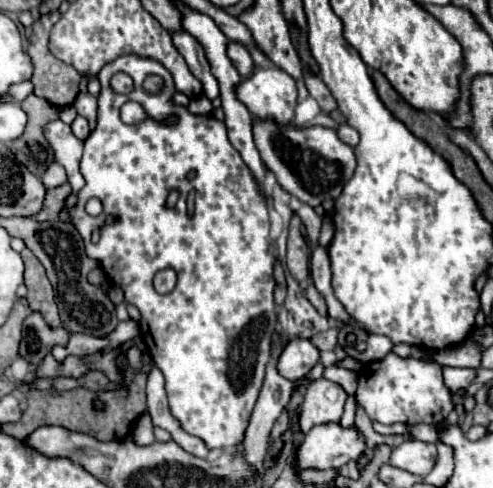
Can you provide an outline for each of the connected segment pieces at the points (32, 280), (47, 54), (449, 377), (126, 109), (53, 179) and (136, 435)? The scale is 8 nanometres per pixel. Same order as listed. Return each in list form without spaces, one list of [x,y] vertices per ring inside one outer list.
[[[27,247],[21,251],[21,257],[25,263],[25,285],[29,289],[27,301],[29,301],[31,311],[39,311],[49,325],[61,327],[55,293],[53,293],[53,287],[45,275],[45,267]]]
[[[41,15],[41,19],[37,19],[33,23],[33,33],[29,37],[29,47],[27,47],[27,53],[31,57],[31,63],[33,63],[33,85],[35,85],[35,95],[47,99],[49,103],[57,105],[57,107],[65,107],[65,105],[71,105],[79,93],[79,73],[67,65],[67,63],[61,63],[59,59],[55,59],[51,55],[51,51],[47,49],[47,43],[49,43],[49,31],[53,27],[53,19],[51,15]]]
[[[443,367],[443,377],[445,377],[445,383],[451,391],[457,391],[457,389],[467,389],[469,383],[473,381],[473,375],[475,371],[473,369],[455,369],[455,367]]]
[[[127,101],[123,107],[121,107],[121,119],[125,123],[139,123],[145,119],[145,111],[139,103],[135,101]]]
[[[51,163],[51,167],[45,171],[45,175],[41,177],[43,185],[47,189],[53,189],[53,187],[59,187],[63,183],[67,183],[67,175],[65,175],[65,169],[59,165],[59,163]]]
[[[147,413],[139,419],[139,423],[137,423],[135,431],[133,431],[133,443],[135,443],[135,445],[141,445],[141,447],[155,443],[153,423],[151,423],[151,417],[149,417]]]

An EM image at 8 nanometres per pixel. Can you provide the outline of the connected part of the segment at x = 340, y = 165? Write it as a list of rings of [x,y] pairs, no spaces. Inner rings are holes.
[[[253,119],[253,135],[261,159],[273,171],[277,183],[311,207],[317,207],[325,199],[337,199],[357,167],[353,149],[327,127],[297,127],[293,123],[281,125],[273,119]]]

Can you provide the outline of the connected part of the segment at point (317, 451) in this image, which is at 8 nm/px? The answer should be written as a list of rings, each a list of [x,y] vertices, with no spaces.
[[[327,423],[313,427],[299,453],[299,469],[329,469],[343,467],[351,459],[359,457],[365,449],[365,437],[355,429],[343,429],[339,423]]]

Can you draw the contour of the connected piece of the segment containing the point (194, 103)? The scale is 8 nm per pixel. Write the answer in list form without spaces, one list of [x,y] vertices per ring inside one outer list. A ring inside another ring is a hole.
[[[201,95],[201,97],[195,97],[195,99],[191,99],[191,103],[189,103],[189,107],[187,107],[193,115],[209,115],[211,113],[211,101],[205,97],[205,95]]]

